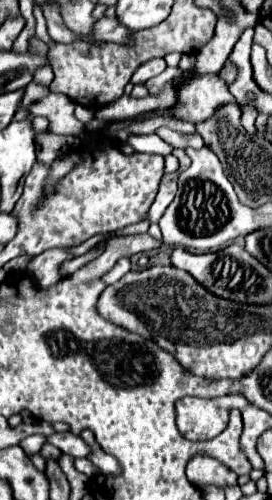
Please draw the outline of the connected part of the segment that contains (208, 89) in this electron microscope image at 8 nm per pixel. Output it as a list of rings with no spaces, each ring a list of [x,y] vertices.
[[[207,74],[207,76],[189,78],[181,86],[177,104],[175,104],[175,114],[169,112],[169,108],[165,108],[165,110],[149,112],[149,116],[171,114],[171,116],[187,120],[187,122],[201,122],[201,120],[213,116],[213,110],[217,110],[217,106],[221,106],[225,102],[235,102],[235,98],[227,90],[225,82],[221,82],[221,78],[217,78],[217,74]]]

